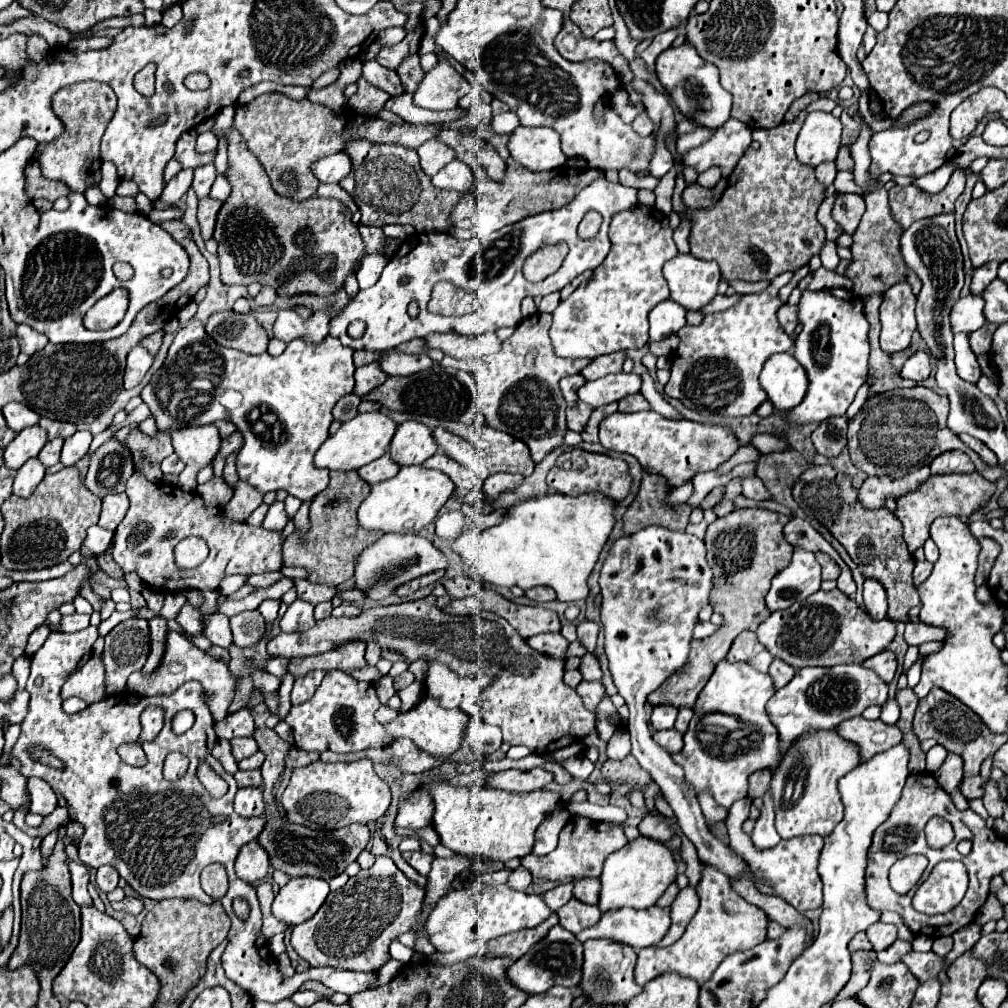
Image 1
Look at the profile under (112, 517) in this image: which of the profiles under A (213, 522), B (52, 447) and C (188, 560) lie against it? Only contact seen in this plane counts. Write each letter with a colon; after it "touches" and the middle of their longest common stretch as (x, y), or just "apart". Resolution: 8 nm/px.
A: touches (126, 511)
B: apart
C: apart

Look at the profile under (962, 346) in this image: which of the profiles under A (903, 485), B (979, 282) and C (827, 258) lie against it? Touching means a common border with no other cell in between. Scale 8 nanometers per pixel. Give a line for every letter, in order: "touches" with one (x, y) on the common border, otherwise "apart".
A: apart
B: apart
C: apart

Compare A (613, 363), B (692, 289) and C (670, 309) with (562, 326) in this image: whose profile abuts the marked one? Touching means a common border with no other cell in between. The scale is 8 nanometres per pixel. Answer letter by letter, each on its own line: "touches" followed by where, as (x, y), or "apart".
A: touches (608, 353)
B: touches (663, 274)
C: touches (648, 316)

